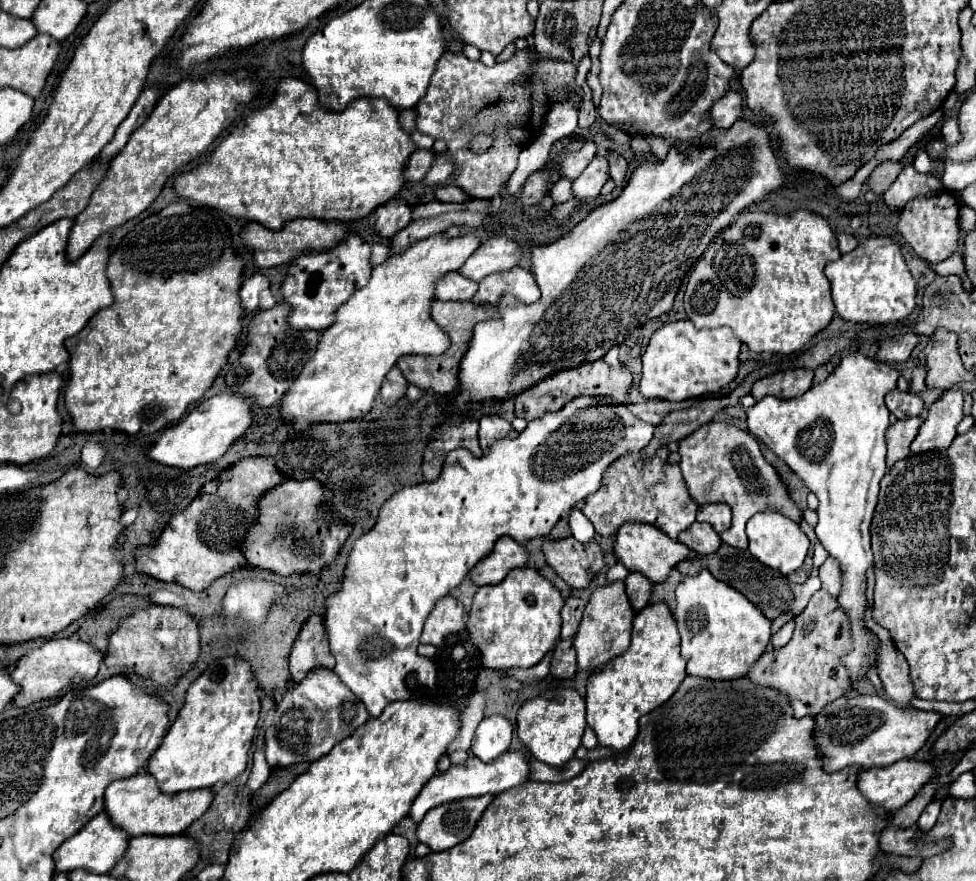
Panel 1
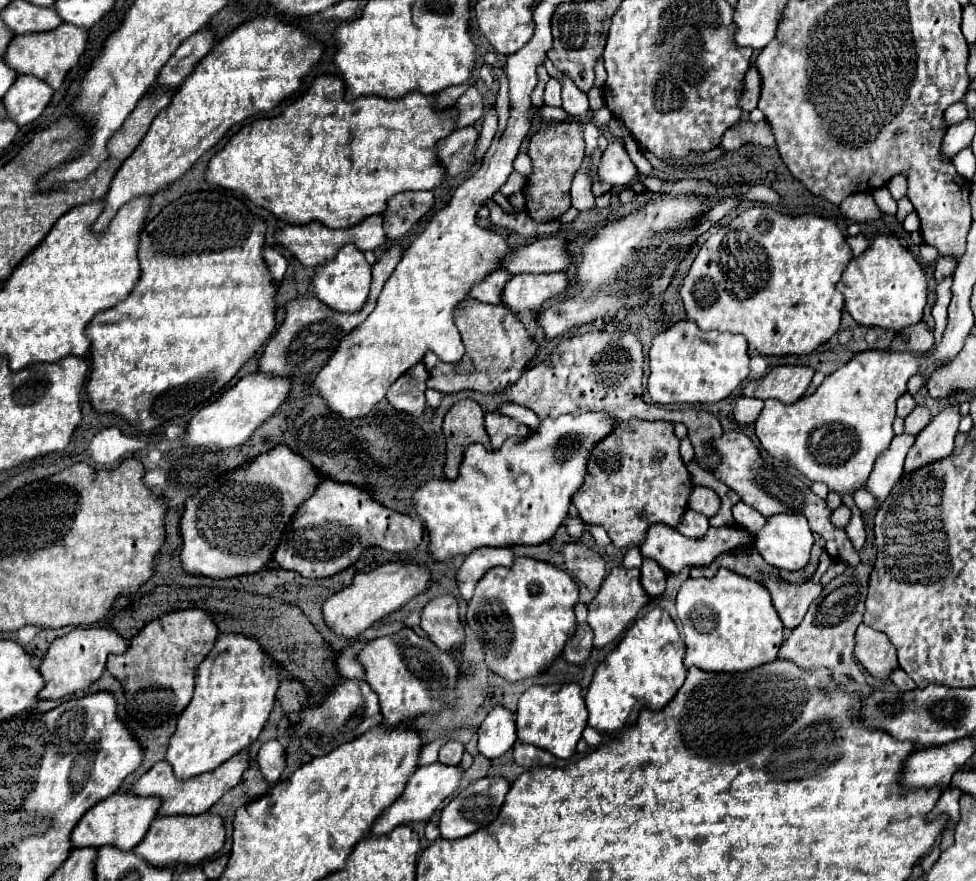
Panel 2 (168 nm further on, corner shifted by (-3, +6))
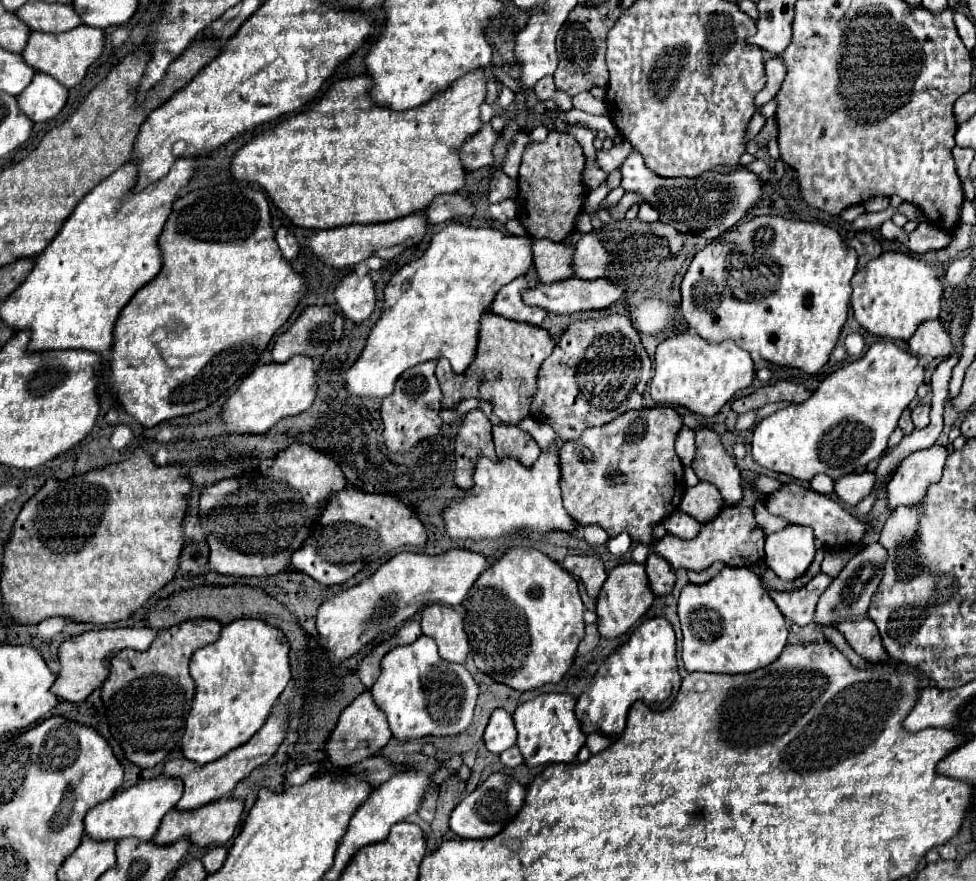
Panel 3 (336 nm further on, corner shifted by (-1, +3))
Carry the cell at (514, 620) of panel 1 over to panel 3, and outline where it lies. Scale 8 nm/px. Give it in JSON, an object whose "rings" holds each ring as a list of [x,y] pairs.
{"rings":[[[508,548],[500,560],[478,576],[474,586],[468,590],[462,608],[464,630],[478,670],[488,674],[494,682],[520,692],[560,682],[574,664],[576,648],[584,638],[584,604],[576,578],[536,548]]]}

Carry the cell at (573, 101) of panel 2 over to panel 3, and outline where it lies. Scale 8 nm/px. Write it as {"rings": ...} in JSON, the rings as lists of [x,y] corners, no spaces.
{"rings":[[[582,92],[572,98],[574,108],[588,112],[588,114],[606,114],[606,104],[602,100],[596,100],[590,92]]]}

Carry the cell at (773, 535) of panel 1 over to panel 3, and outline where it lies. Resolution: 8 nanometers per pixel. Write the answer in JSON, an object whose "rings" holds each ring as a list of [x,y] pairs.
{"rings":[[[788,526],[776,534],[766,536],[766,558],[770,570],[782,580],[802,576],[816,554],[814,534],[806,526]]]}

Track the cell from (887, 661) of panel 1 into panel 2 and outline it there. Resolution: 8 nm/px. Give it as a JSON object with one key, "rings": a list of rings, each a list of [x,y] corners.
{"rings":[[[860,625],[856,631],[854,655],[864,665],[864,669],[880,681],[888,681],[894,669],[900,667],[896,649],[892,647],[890,639],[882,631],[866,625]]]}

